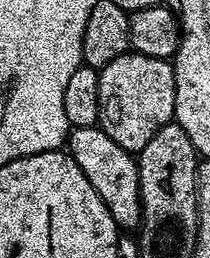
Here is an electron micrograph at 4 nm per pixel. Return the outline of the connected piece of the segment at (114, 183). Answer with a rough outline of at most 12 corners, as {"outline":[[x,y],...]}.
{"outline":[[98,126],[66,151],[117,226],[140,222],[137,157]]}

